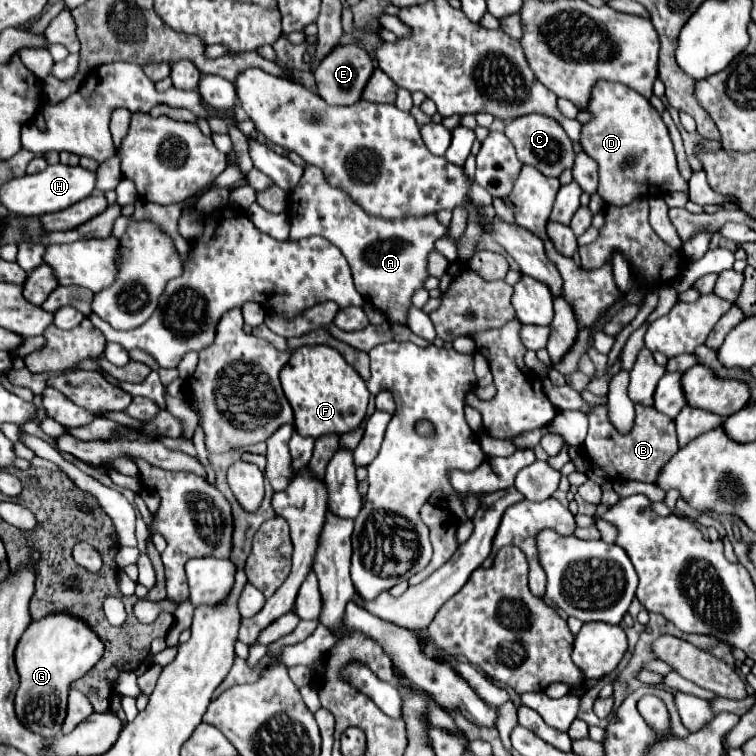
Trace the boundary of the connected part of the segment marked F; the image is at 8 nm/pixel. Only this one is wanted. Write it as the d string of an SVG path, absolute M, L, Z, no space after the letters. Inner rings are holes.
M327 345L301 347L293 351L287 367L281 371L281 385L295 413L295 431L303 437L319 439L323 435L343 435L359 427L367 413L369 391L357 371Z

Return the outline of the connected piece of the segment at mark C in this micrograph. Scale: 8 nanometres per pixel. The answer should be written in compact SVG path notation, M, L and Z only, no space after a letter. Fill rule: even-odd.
M525 115L519 119L513 119L507 127L505 127L505 135L509 137L509 141L513 143L517 157L523 165L531 165L535 169L539 169L543 175L547 177L559 177L565 169L573 167L573 159L575 159L575 151L571 145L571 139L567 137L567 133L563 131L563 127L545 117L545 115Z

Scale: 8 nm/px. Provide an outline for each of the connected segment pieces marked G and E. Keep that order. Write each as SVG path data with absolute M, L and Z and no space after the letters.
M59 611L33 621L15 649L17 673L21 685L15 697L19 721L45 737L59 737L67 715L67 697L71 683L81 679L103 655L103 641L77 615Z
M351 43L351 45L345 45L345 47L337 47L333 53L329 53L321 61L319 69L315 71L319 97L323 97L323 101L327 101L329 105L351 105L351 103L357 103L361 99L363 87L367 85L371 73L373 73L371 55L361 45Z

